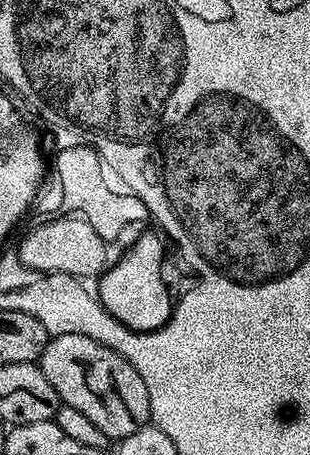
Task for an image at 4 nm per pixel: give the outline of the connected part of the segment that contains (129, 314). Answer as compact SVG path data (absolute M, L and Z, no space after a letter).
M146 235L130 252L129 259L114 261L99 276L96 295L106 312L126 328L143 332L149 327L162 325L167 314L167 296L169 291L162 288L162 280L158 276L158 264L162 246L155 238Z

